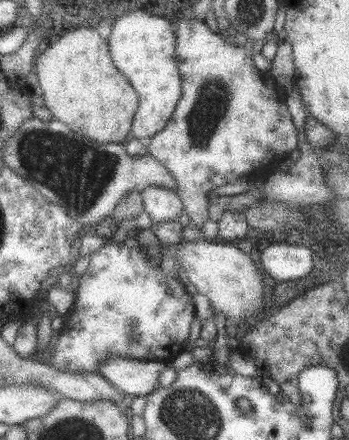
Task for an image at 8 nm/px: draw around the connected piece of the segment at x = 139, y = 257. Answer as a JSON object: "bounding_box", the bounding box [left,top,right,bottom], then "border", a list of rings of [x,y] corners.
{"bounding_box":[49,243,196,373],"border":[[[108,243],[104,245],[101,249],[98,249],[94,254],[90,256],[92,262],[90,267],[88,267],[88,273],[86,276],[80,277],[79,286],[76,289],[76,304],[74,309],[68,313],[65,317],[65,325],[62,332],[58,338],[54,341],[52,352],[50,355],[49,362],[52,366],[56,366],[58,370],[64,370],[64,372],[94,372],[98,373],[98,368],[114,354],[118,356],[130,356],[132,358],[138,358],[140,360],[154,360],[154,361],[171,361],[173,358],[176,358],[178,354],[184,352],[184,344],[190,340],[190,330],[192,330],[192,322],[196,320],[196,306],[192,306],[192,299],[186,286],[180,282],[177,278],[172,276],[167,276],[164,274],[164,270],[160,268],[160,265],[157,267],[152,266],[148,260],[146,260],[145,247],[139,246],[137,248],[130,248],[126,244],[115,244]]]}

